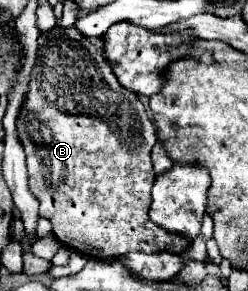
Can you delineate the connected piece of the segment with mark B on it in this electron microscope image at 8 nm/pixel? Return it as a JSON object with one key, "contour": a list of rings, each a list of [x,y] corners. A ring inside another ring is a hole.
{"contour":[[[54,26],[50,32],[40,34],[38,38],[38,62],[34,62],[34,70],[30,74],[30,90],[26,92],[26,102],[22,104],[22,110],[18,114],[18,138],[22,142],[22,148],[26,152],[26,164],[28,164],[28,184],[32,194],[40,200],[40,216],[48,218],[54,228],[54,236],[66,244],[72,246],[74,250],[82,252],[88,258],[120,258],[130,252],[144,252],[144,254],[160,254],[160,252],[170,252],[170,254],[182,254],[184,250],[190,248],[190,242],[182,234],[174,234],[168,230],[162,230],[158,224],[150,222],[148,210],[150,210],[150,188],[154,184],[154,168],[152,168],[152,146],[156,144],[156,128],[148,118],[146,106],[140,102],[140,98],[132,92],[126,90],[116,78],[114,72],[110,70],[110,62],[106,62],[102,38],[86,38],[84,34],[78,34],[76,26],[62,28]]]}

